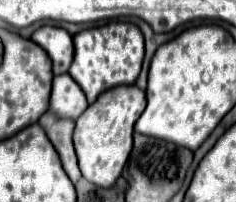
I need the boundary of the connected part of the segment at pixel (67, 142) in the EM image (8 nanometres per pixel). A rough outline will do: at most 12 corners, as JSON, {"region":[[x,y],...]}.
{"region":[[45,113],[39,125],[59,153],[73,183],[81,179],[75,147],[75,123]]}

